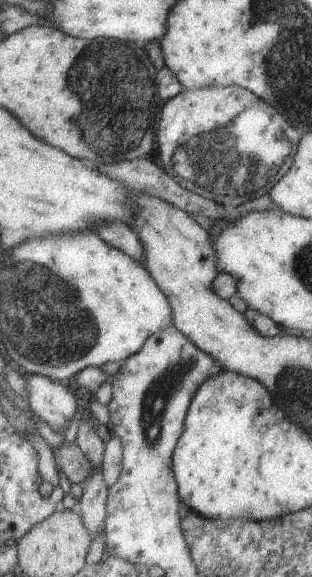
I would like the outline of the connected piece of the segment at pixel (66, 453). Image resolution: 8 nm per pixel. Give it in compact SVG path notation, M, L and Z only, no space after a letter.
M66 440L57 447L54 457L58 470L71 484L85 483L95 469L76 443L67 443Z

